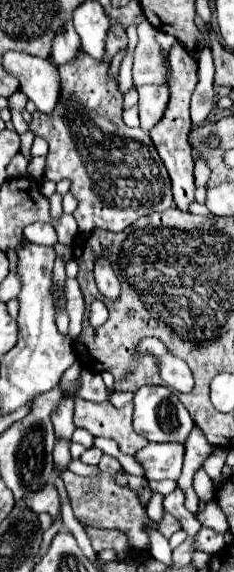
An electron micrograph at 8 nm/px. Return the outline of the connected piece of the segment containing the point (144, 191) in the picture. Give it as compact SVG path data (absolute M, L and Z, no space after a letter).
M119 23L111 25L109 37L107 37L107 53L105 61L93 61L87 53L81 53L77 61L71 61L69 65L59 67L61 73L61 101L51 115L43 115L39 111L33 113L33 121L29 129L35 135L41 135L49 143L47 153L47 167L45 177L51 181L71 179L71 193L79 199L79 207L75 209L75 219L79 225L79 231L91 231L91 229L107 229L107 231L123 231L125 227L133 225L139 217L151 211L165 211L173 207L173 191L169 173L155 151L153 143L149 141L149 135L141 129L129 129L123 119L123 95L117 91L117 81L109 79L107 67L111 57L127 43L125 29Z

